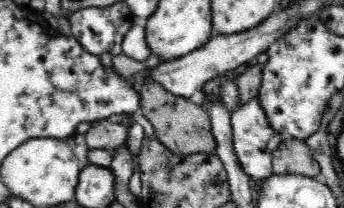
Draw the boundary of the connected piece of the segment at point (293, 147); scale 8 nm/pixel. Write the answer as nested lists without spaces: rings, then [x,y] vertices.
[[[291,136],[280,139],[277,149],[272,152],[272,161],[273,173],[278,175],[296,173],[314,178],[321,171],[305,142]]]

